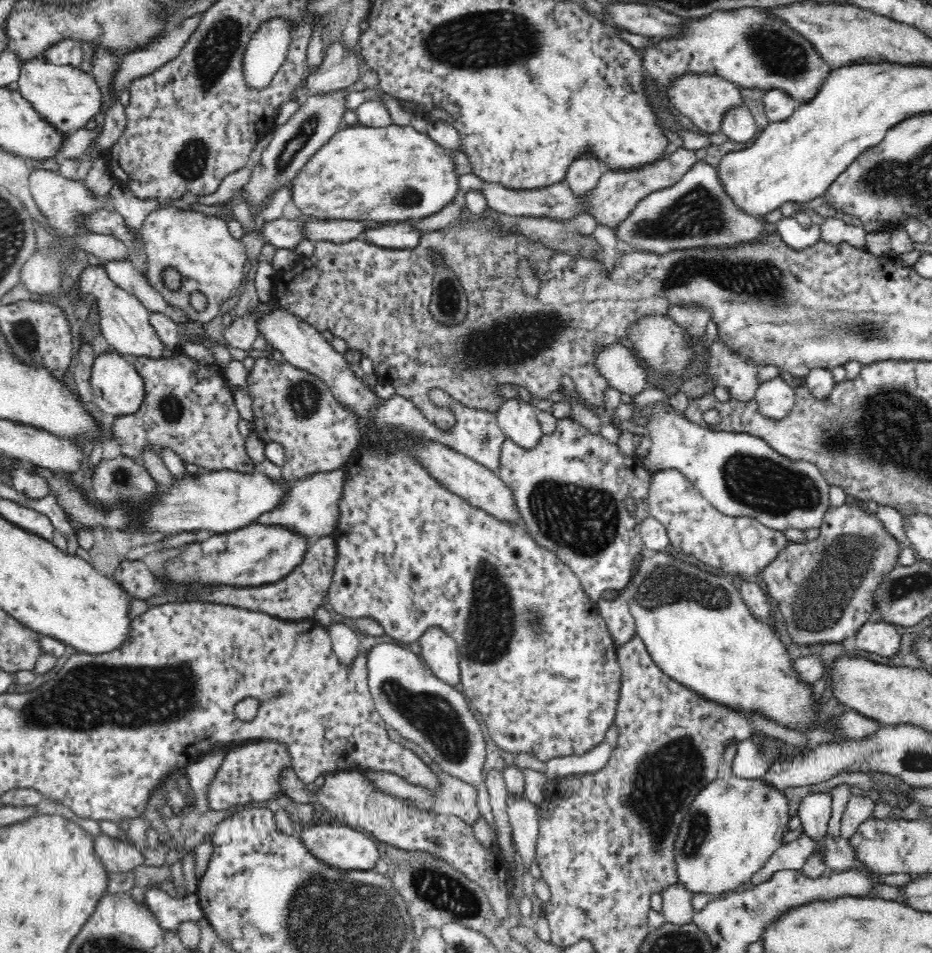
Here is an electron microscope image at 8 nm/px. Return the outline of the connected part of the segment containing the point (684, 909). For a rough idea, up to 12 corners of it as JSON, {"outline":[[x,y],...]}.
{"outline":[[680,882],[660,892],[666,923],[690,924],[692,893]]}

